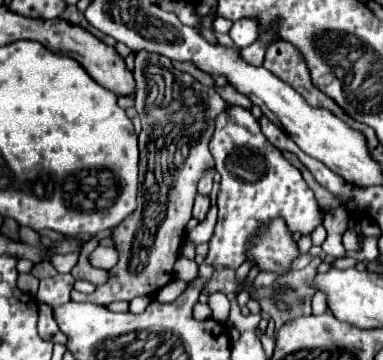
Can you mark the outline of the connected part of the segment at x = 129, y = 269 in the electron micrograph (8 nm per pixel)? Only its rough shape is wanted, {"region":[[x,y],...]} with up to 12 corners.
{"region":[[155,53],[135,55],[139,203],[91,295],[173,279],[209,141],[231,105]]}

